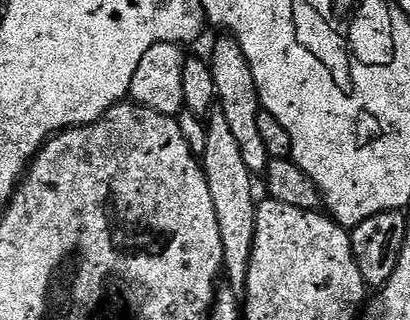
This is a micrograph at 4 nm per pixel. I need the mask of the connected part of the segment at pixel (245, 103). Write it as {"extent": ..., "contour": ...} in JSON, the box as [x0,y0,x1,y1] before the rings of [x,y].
{"extent":[207,37,271,172],"contour":[[[221,37],[225,38],[219,39],[214,44],[213,55],[208,55],[207,58],[209,70],[215,76],[219,109],[223,112],[223,116],[227,116],[231,133],[243,151],[243,161],[246,162],[247,168],[254,172],[268,171],[271,159],[263,144],[263,138],[259,136],[259,116],[263,111],[261,97],[255,88],[255,76],[251,76],[251,64],[247,56],[243,56],[243,48],[239,48],[236,38]]]}

